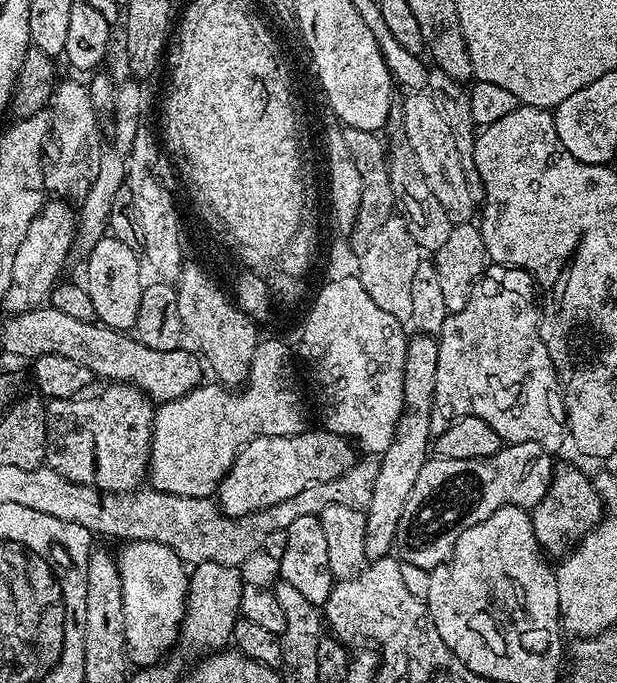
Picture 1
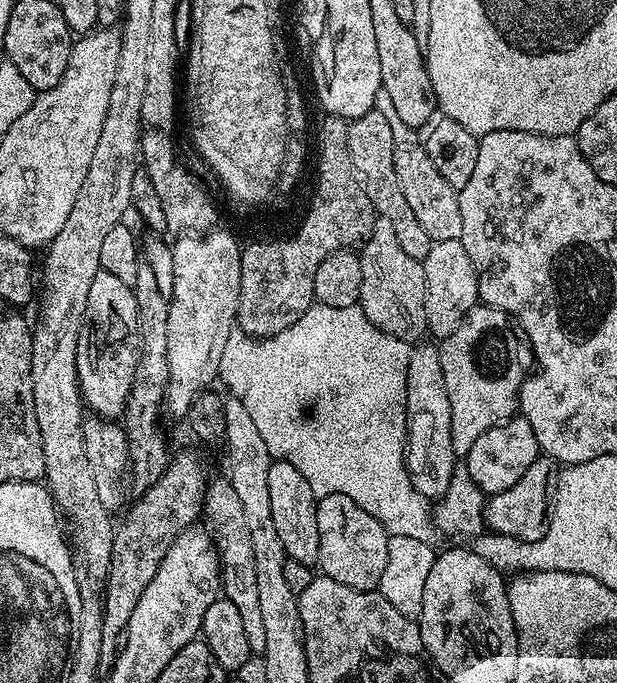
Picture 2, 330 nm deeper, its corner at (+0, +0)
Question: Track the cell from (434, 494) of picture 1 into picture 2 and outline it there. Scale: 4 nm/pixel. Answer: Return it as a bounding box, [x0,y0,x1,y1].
[484,455,560,542]

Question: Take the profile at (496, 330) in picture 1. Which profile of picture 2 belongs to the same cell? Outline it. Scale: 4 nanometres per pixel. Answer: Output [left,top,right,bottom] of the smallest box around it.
[440,303,534,458]

